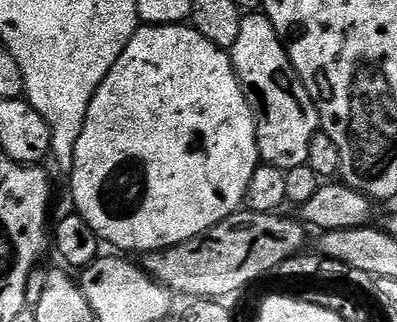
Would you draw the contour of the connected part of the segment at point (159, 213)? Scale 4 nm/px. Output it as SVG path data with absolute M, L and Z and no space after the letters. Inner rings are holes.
M147 24L138 27L132 34L128 46L124 46L124 54L116 58L116 66L108 70L104 82L96 90L88 106L84 126L80 130L80 142L76 142L74 164L70 167L68 179L70 192L74 195L74 204L78 207L75 208L77 215L82 216L84 222L92 226L92 230L96 230L99 241L106 243L107 240L114 247L111 249L121 250L126 254L145 254L161 248L171 248L180 242L188 242L188 238L204 234L233 212L239 211L246 198L248 182L252 182L252 174L257 170L259 163L254 112L246 101L242 84L234 73L234 63L229 55L212 42L208 42L204 34L186 24Z

